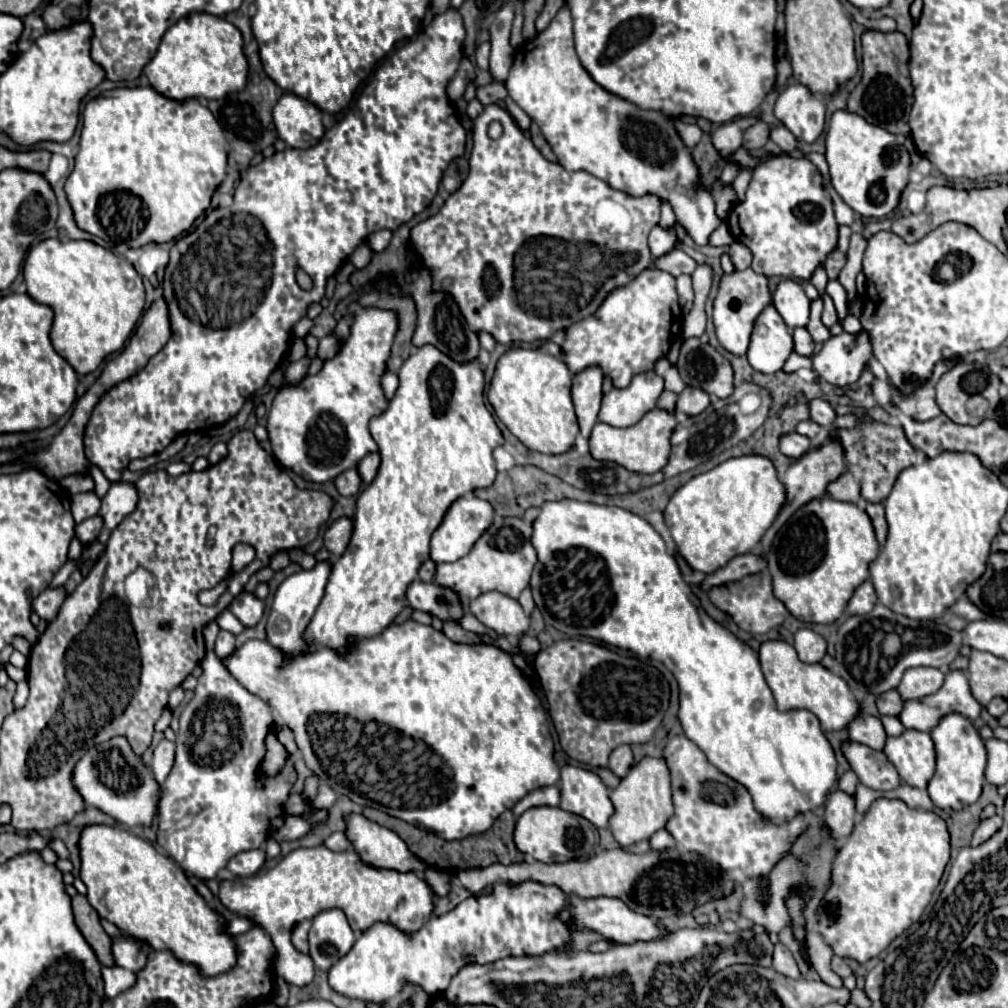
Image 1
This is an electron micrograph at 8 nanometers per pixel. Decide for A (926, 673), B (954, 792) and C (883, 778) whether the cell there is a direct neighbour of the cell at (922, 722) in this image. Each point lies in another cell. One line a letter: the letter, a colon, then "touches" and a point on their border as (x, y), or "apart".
A: touches (930, 694)
B: touches (948, 714)
C: apart

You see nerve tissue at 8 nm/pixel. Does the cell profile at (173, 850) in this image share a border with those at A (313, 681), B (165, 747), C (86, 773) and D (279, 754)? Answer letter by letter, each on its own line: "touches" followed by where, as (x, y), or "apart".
A: touches (270, 708)
B: touches (173, 761)
C: touches (158, 797)
D: touches (265, 756)

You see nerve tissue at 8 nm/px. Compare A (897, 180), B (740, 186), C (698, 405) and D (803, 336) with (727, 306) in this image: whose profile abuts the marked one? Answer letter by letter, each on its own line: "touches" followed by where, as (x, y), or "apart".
A: apart
B: apart
C: apart
D: apart

